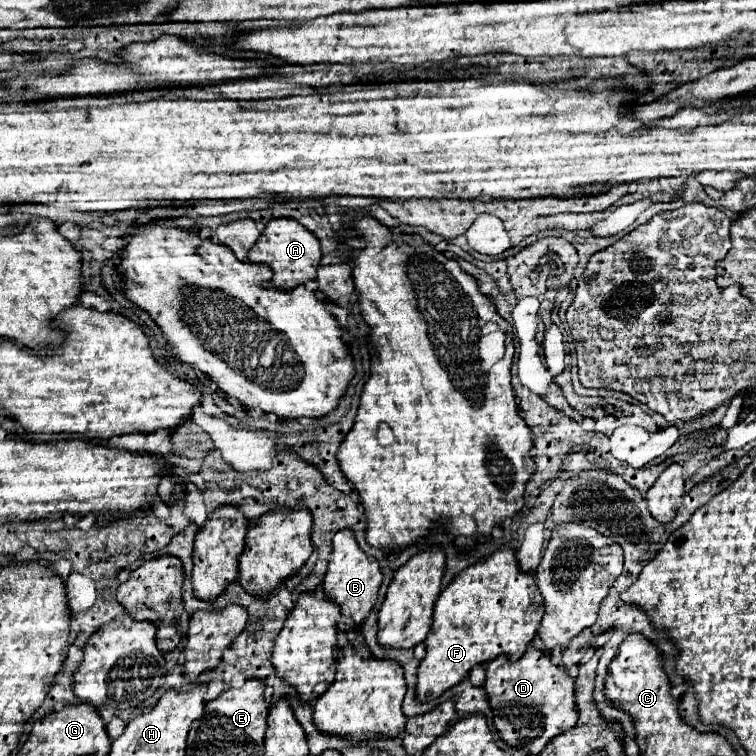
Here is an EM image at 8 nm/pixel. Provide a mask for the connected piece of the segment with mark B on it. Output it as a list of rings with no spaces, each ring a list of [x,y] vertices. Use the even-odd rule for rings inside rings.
[[[350,530],[338,532],[334,536],[334,550],[332,550],[328,572],[326,572],[324,584],[322,584],[324,596],[328,596],[328,600],[332,600],[334,604],[340,606],[342,618],[338,622],[338,632],[354,630],[366,622],[366,618],[376,602],[380,584],[382,584],[382,572],[380,572],[378,562],[360,550],[360,546],[356,544],[354,534]]]

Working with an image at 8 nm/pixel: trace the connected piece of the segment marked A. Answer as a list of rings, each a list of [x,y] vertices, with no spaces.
[[[292,218],[270,220],[258,244],[254,244],[254,248],[250,248],[248,252],[248,262],[268,264],[274,272],[274,278],[272,278],[274,288],[284,288],[284,290],[292,290],[296,286],[306,284],[308,280],[314,280],[316,268],[320,266],[320,258],[322,258],[322,252],[320,252],[318,238]]]

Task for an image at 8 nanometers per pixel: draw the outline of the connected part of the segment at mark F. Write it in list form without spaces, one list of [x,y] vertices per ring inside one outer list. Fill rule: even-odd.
[[[500,548],[492,556],[480,560],[478,564],[466,568],[460,576],[456,576],[448,588],[438,596],[434,604],[434,622],[428,632],[426,656],[418,668],[418,682],[416,682],[416,698],[420,702],[434,700],[442,696],[448,688],[460,684],[474,666],[490,662],[498,656],[508,656],[508,660],[516,662],[528,650],[530,642],[534,640],[542,618],[542,604],[538,590],[534,588],[534,576],[524,574],[518,568],[516,554],[510,548]]]

